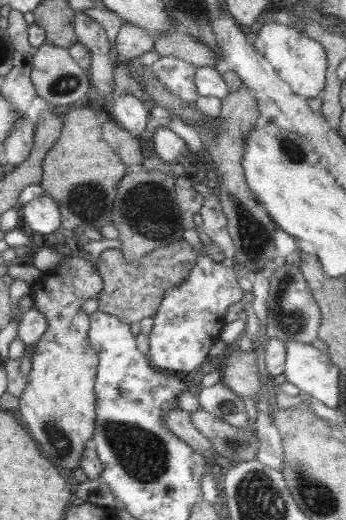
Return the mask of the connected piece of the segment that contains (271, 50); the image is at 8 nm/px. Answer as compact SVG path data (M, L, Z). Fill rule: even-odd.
M269 22L257 27L257 36L254 50L277 72L277 76L288 84L293 94L315 98L325 86L325 72L327 72L327 60L325 52L319 42L316 42L304 32L301 33L292 25L284 26L280 23Z

